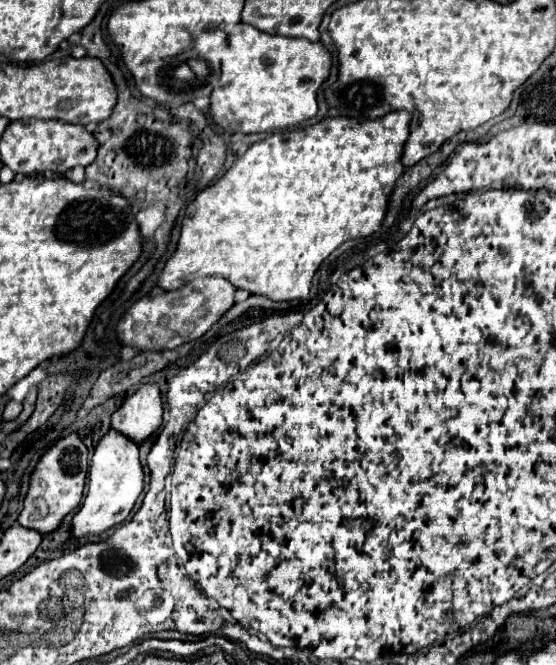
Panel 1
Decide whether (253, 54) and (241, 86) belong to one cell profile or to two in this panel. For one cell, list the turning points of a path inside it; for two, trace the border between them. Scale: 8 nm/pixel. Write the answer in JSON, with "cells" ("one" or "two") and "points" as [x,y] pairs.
{"cells":"one","points":[[245,60]]}

